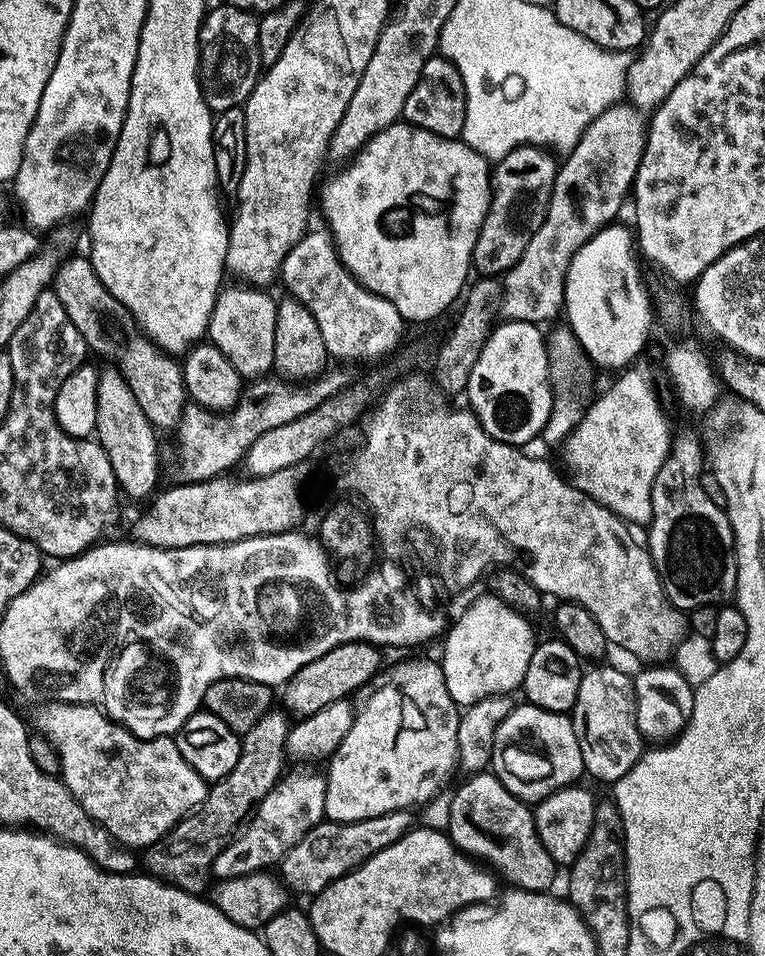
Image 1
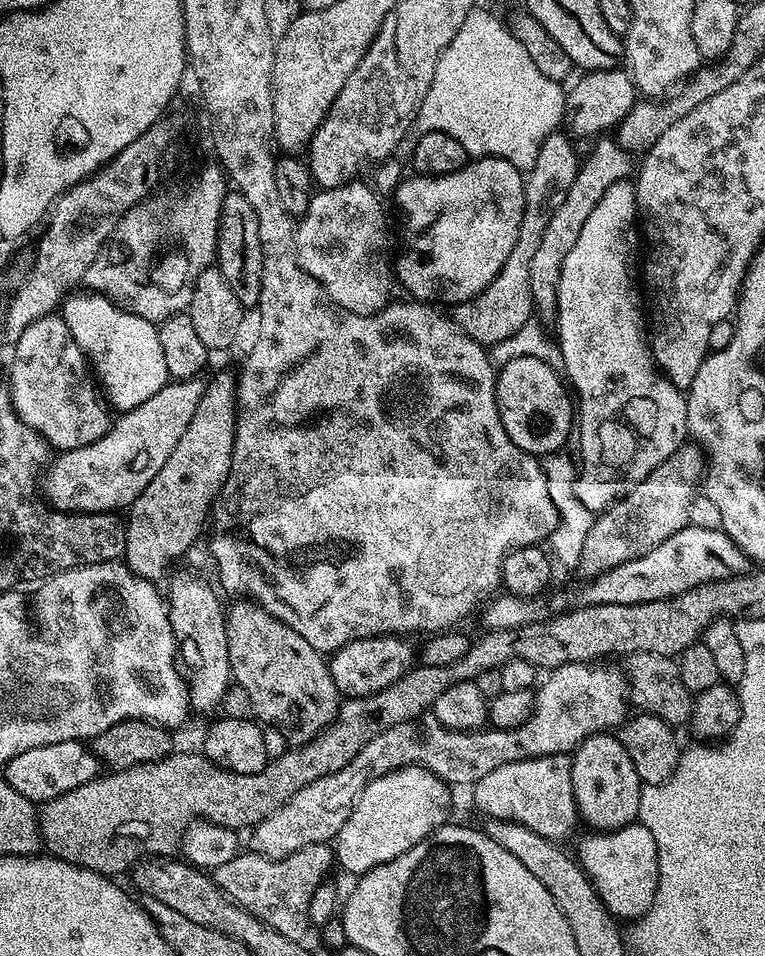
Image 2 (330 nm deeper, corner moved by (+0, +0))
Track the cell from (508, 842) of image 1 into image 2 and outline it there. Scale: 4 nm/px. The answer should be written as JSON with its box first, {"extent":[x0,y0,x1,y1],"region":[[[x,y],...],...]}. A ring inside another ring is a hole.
{"extent":[471,754,578,842],"region":[[[550,754],[498,766],[498,770],[479,780],[471,792],[476,799],[477,810],[485,812],[485,817],[521,824],[534,830],[534,834],[542,834],[542,838],[547,840],[564,842],[578,825],[572,757],[568,754]]]}

